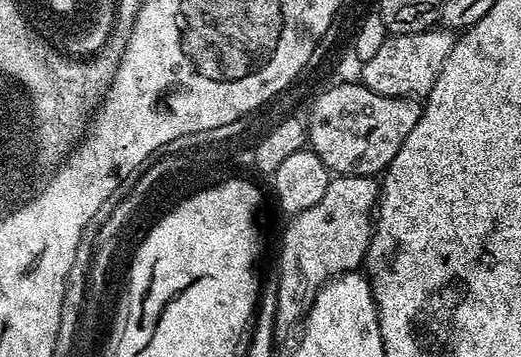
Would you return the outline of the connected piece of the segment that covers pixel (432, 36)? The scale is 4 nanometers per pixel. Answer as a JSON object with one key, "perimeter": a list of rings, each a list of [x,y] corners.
{"perimeter":[[[430,28],[410,34],[389,34],[383,40],[383,45],[376,50],[375,56],[360,63],[359,81],[379,96],[424,99],[431,92],[443,68],[443,60],[447,60],[453,50],[454,41],[454,35],[444,28]]]}

